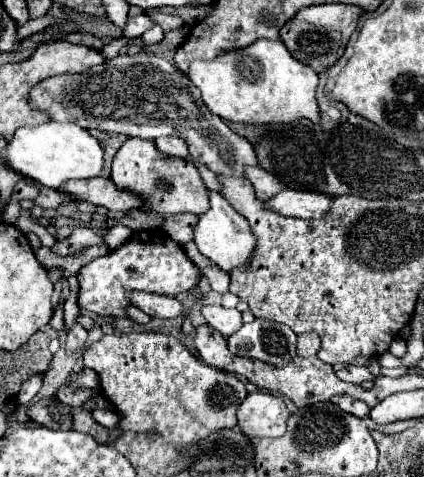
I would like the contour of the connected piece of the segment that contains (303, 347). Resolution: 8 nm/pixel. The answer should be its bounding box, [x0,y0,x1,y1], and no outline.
[297,334,319,356]

